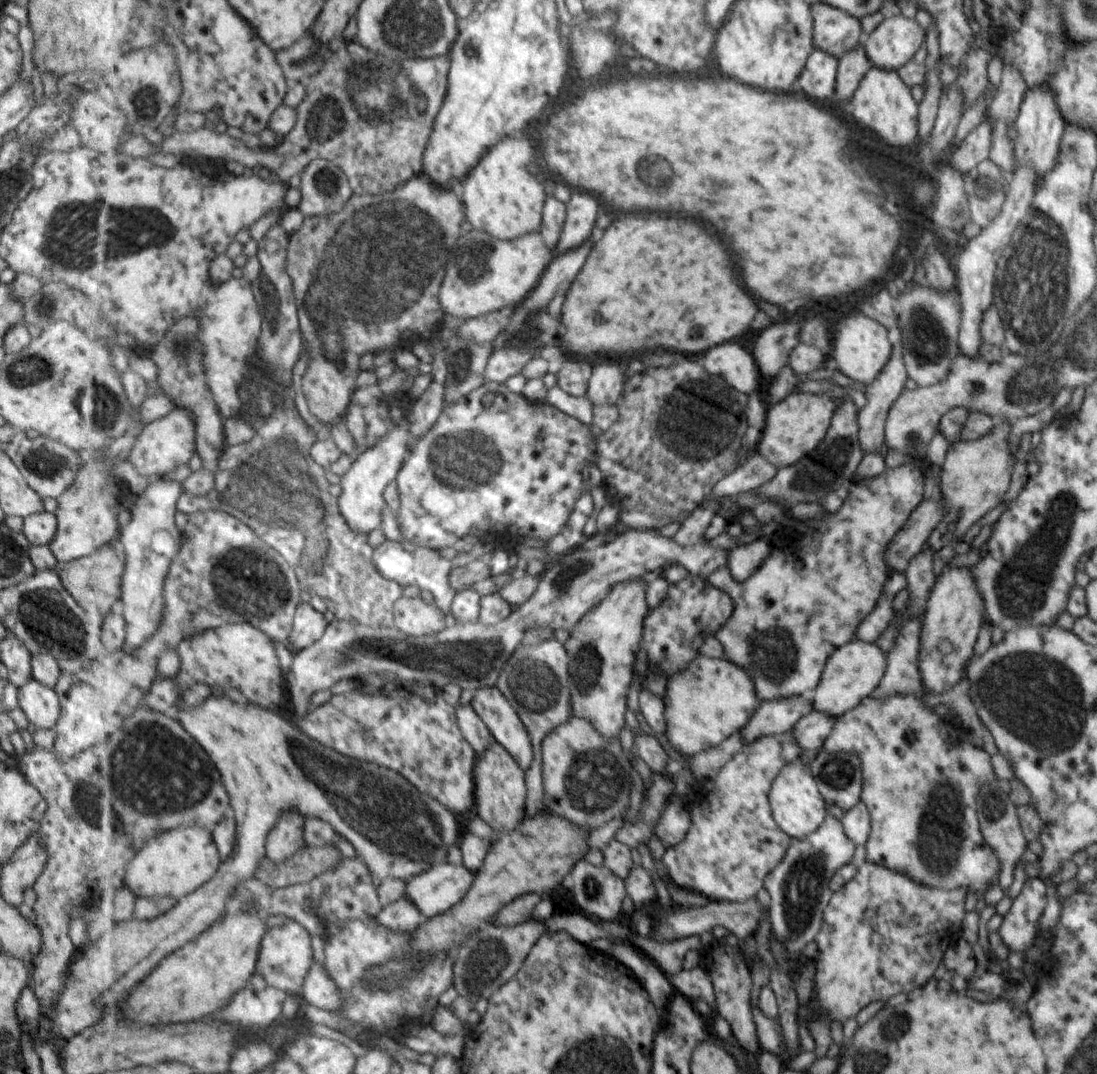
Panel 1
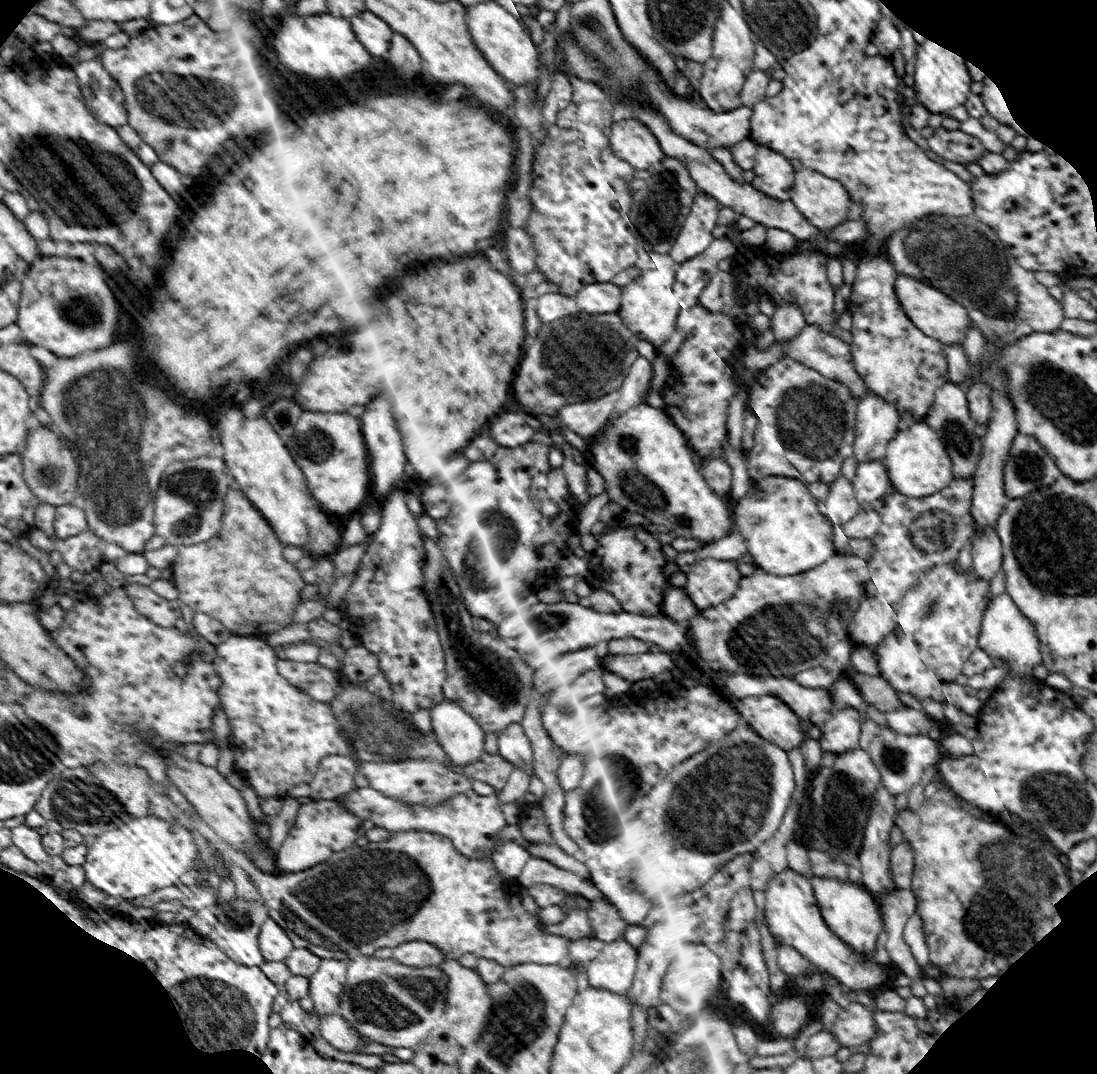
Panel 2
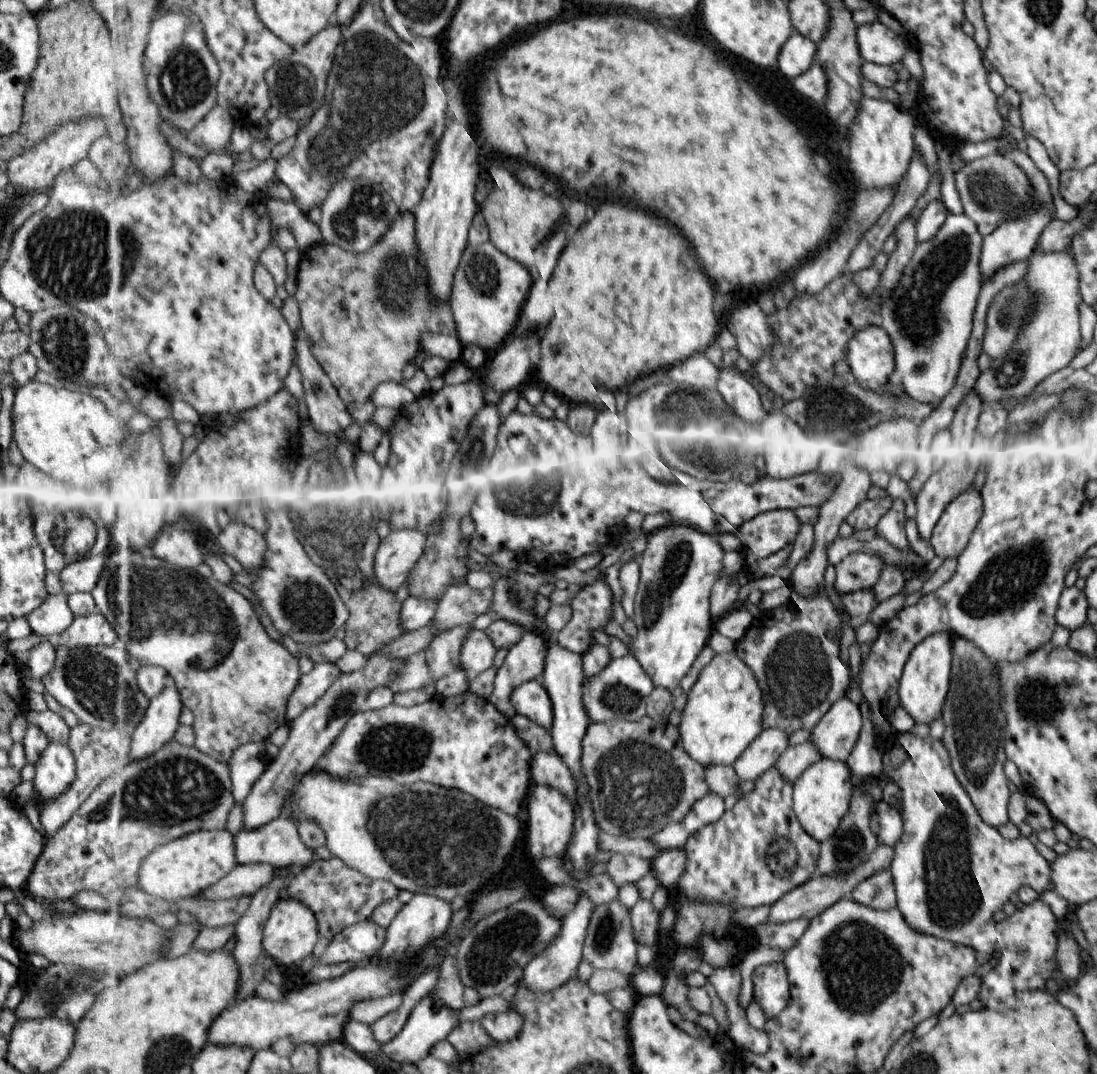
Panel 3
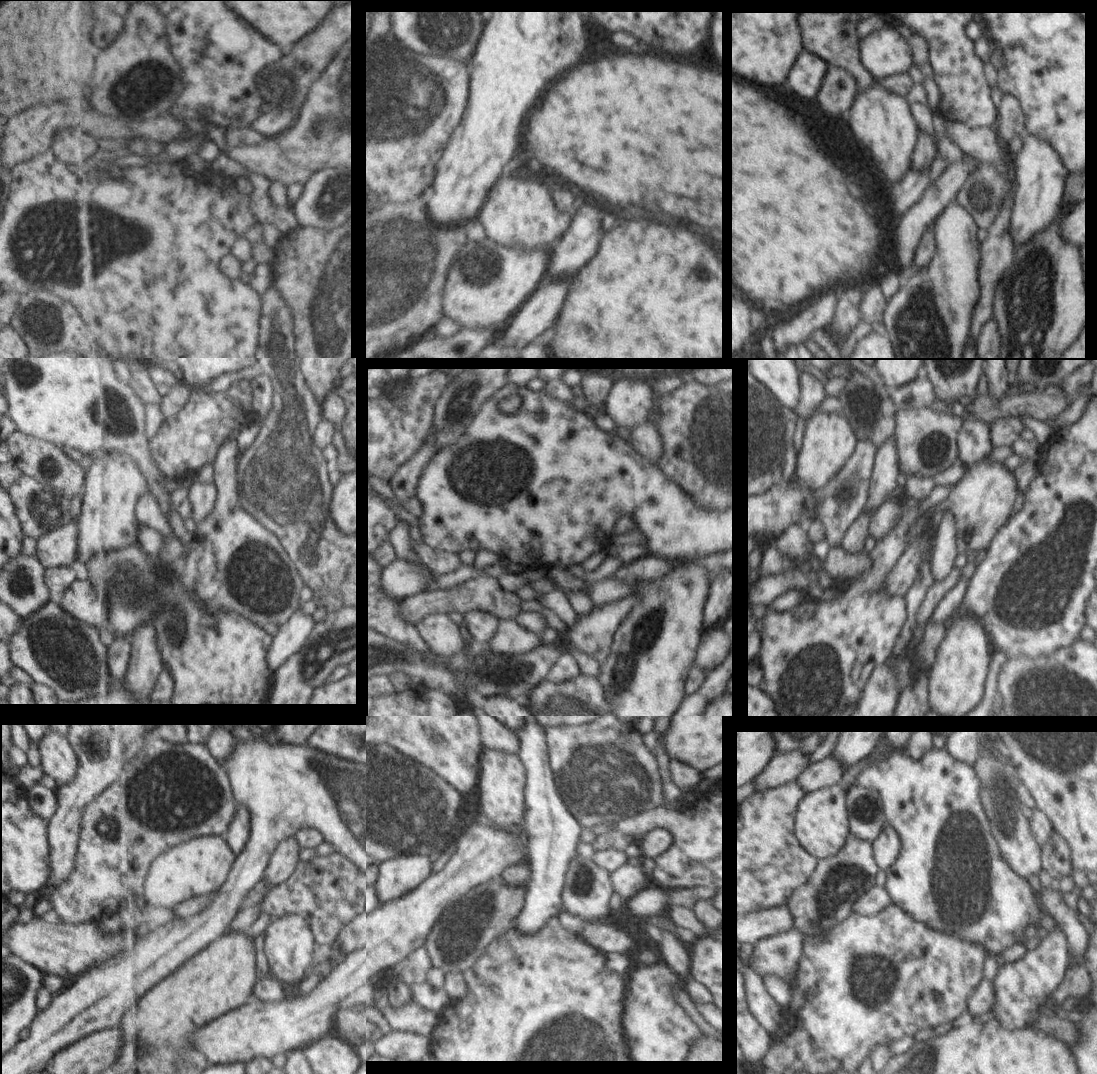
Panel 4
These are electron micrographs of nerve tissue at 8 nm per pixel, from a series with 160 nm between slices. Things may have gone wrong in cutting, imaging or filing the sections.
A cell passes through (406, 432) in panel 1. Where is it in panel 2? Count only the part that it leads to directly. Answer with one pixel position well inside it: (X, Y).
(461, 734)

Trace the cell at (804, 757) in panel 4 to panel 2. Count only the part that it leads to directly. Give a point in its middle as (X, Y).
(841, 506)

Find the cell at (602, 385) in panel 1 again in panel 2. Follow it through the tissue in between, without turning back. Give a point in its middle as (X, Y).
(509, 428)

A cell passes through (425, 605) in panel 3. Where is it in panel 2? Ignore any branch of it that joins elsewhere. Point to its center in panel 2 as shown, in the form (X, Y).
(515, 745)

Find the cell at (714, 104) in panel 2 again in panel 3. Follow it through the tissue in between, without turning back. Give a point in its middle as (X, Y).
(1052, 337)

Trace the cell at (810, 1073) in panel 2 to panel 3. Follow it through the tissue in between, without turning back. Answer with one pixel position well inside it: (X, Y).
(266, 1066)

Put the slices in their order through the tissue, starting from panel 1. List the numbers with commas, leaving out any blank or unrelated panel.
1, 4, 3, 2

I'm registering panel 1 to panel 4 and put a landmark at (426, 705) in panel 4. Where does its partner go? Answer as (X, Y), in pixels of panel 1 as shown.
(420, 700)

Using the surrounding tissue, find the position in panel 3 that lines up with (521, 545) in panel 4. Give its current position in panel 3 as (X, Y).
(543, 547)

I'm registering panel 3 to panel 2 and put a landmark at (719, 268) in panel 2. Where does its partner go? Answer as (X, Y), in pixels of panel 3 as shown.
(852, 503)

